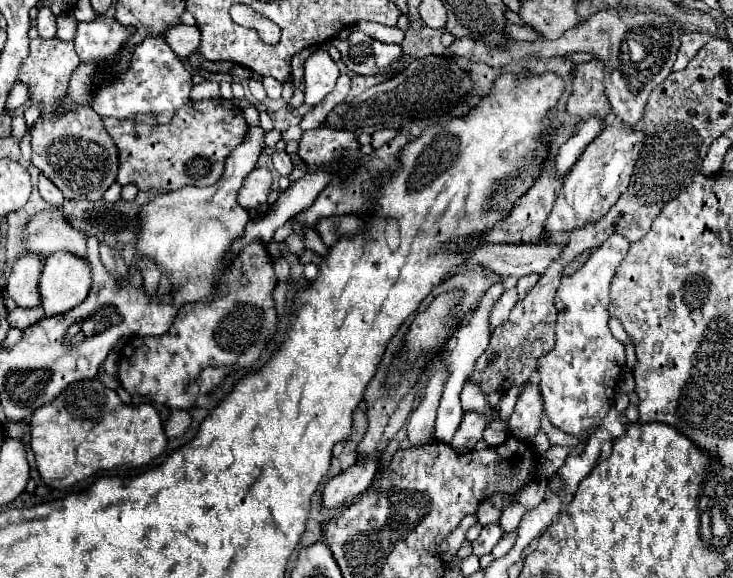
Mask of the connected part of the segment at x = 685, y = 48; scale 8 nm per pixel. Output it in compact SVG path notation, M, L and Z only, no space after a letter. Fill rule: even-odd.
M687 32L681 37L681 48L675 60L675 70L681 70L683 64L681 62L691 62L691 58L697 54L697 50L701 46L705 46L713 36L711 34L703 34L703 32Z

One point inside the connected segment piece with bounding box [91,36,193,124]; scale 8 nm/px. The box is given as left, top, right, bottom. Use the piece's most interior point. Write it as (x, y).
(156, 82)

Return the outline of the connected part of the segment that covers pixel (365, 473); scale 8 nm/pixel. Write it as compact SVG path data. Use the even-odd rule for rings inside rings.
M379 456L357 460L345 472L333 476L323 488L323 508L329 512L339 510L343 504L353 502L363 494L379 470Z

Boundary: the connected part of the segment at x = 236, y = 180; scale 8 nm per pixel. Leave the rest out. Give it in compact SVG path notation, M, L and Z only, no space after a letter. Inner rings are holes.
M253 126L247 130L245 140L229 154L229 162L225 166L225 174L223 178L213 184L213 186L205 186L205 188L197 188L197 186L183 186L179 190L167 192L157 196L153 202L149 202L147 206L143 206L141 210L141 228L137 234L137 250L139 254L147 254L147 258L155 260L163 272L171 272L173 282L175 282L175 306L183 306L187 302L199 302L203 298L209 298L217 284L213 284L213 276L217 272L221 272L225 256L231 250L231 244L243 236L243 230L249 222L247 210L243 206L237 204L237 190L243 184L243 178L257 166L257 160L263 152L263 138L265 138L265 130L261 126Z

